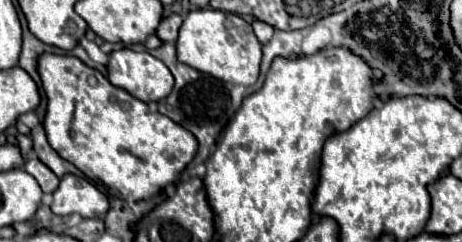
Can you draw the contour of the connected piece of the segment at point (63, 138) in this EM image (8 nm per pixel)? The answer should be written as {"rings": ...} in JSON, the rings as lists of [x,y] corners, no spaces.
{"rings":[[[43,53],[37,61],[37,73],[47,95],[47,111],[43,127],[47,133],[49,145],[57,151],[59,157],[73,163],[89,179],[101,181],[105,187],[115,189],[125,201],[141,201],[155,195],[159,189],[165,189],[175,181],[175,177],[187,167],[187,163],[197,153],[197,139],[183,127],[179,127],[169,117],[159,111],[151,113],[147,103],[139,101],[121,87],[111,85],[97,69],[85,65],[73,55]]]}

